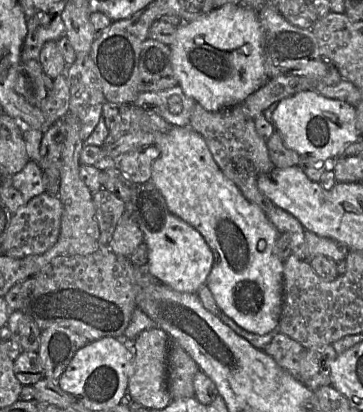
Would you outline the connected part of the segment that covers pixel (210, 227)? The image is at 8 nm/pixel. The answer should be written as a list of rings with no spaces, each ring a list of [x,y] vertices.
[[[172,126],[170,130],[162,134],[156,140],[155,145],[159,149],[159,157],[153,162],[152,165],[151,182],[162,194],[169,211],[195,228],[203,236],[206,243],[211,248],[214,256],[214,263],[205,285],[207,285],[207,287],[210,289],[220,311],[226,316],[230,317],[238,326],[248,332],[258,335],[265,335],[273,330],[277,330],[283,303],[284,280],[284,262],[276,254],[276,242],[280,233],[270,222],[266,213],[259,206],[247,200],[239,188],[225,176],[215,162],[204,138],[191,126]]]

